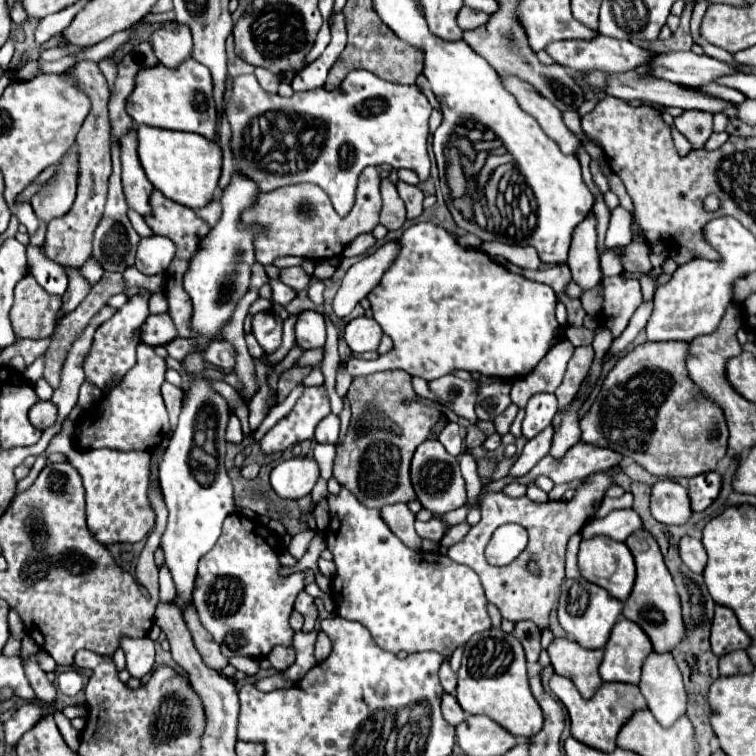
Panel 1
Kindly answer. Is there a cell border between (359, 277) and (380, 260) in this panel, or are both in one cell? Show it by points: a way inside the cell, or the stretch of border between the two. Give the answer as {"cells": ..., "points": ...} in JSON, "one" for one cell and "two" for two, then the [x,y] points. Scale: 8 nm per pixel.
{"cells":"one","points":[[359,275]]}

